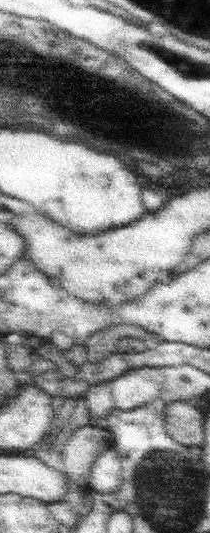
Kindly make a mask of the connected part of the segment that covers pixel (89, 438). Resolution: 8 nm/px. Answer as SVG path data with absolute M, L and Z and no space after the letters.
M82 426L64 444L62 466L72 488L88 488L90 472L96 458L114 444L114 434L108 428Z

